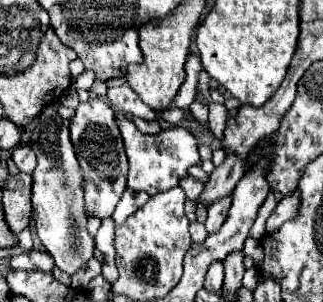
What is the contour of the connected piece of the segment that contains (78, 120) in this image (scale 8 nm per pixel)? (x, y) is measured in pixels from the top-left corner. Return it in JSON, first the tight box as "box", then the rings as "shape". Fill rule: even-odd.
{"box":[69,97,127,219],"shape":[[[91,97],[87,103],[79,103],[77,113],[71,119],[69,131],[71,131],[75,155],[85,179],[83,183],[85,213],[89,217],[107,219],[113,215],[115,205],[119,203],[127,183],[127,157],[125,157],[121,133],[117,129],[115,113],[109,107],[109,103],[105,103],[105,99]]]}

